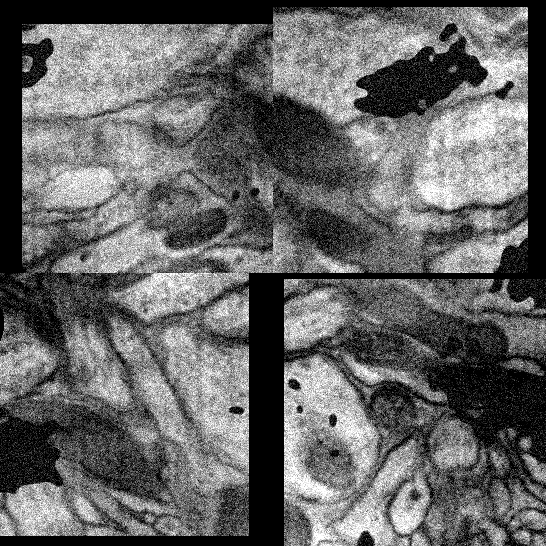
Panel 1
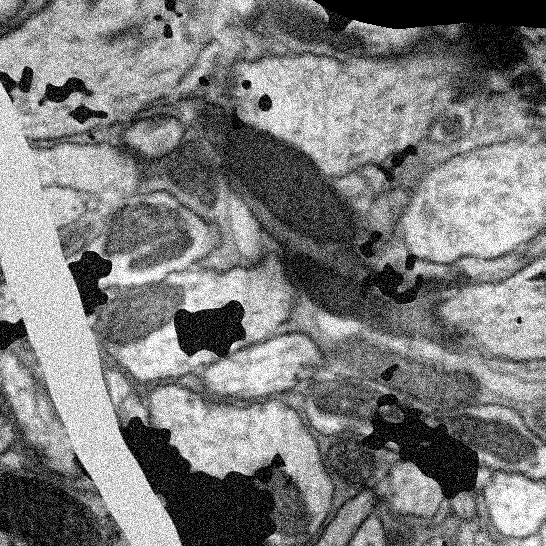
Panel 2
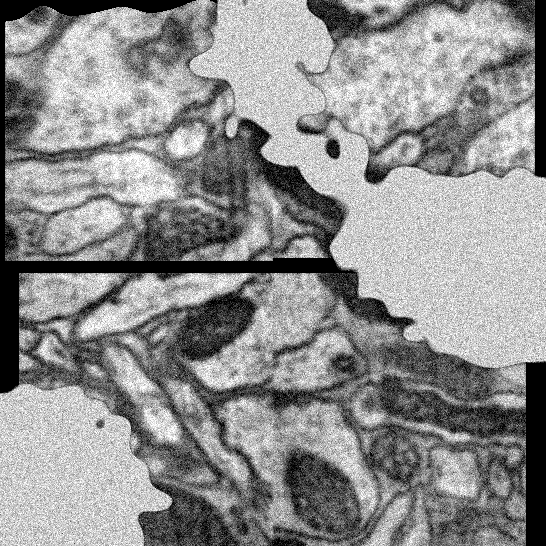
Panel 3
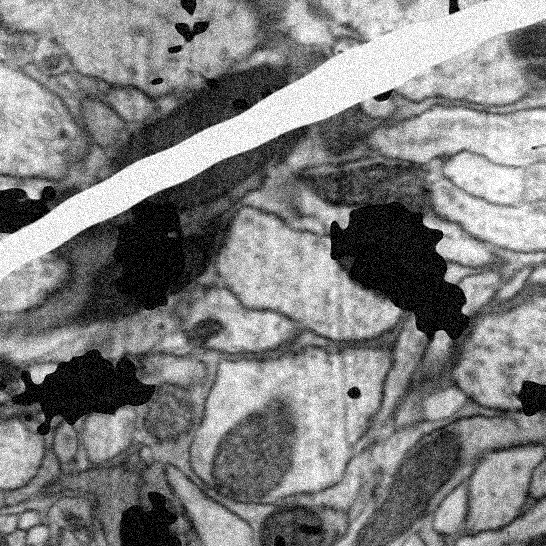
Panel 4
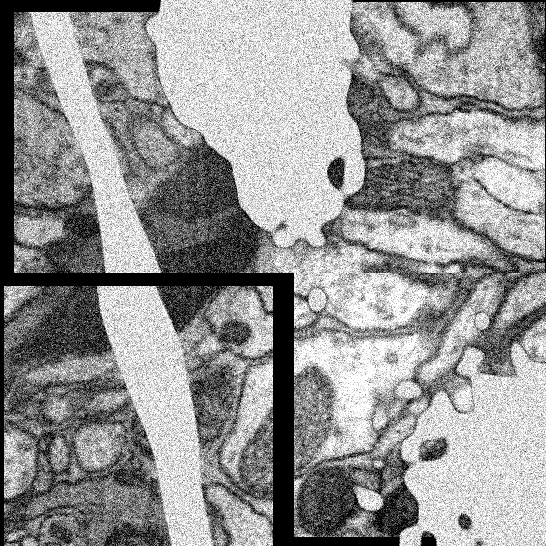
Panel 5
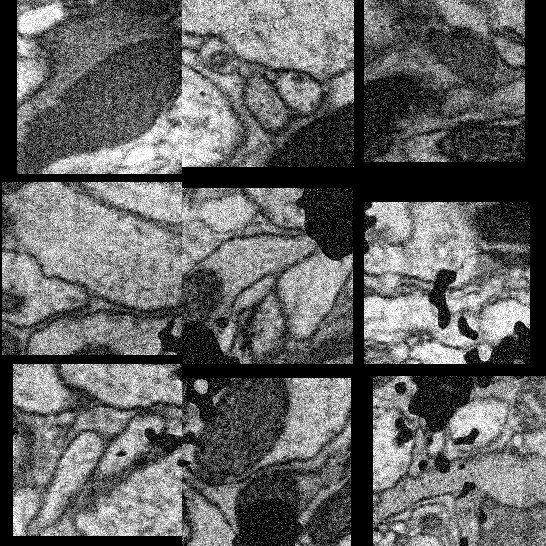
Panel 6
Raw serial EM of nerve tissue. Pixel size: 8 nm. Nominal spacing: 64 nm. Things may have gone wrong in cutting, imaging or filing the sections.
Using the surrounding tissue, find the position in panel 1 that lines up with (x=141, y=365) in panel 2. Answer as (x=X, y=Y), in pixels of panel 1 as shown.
(x=144, y=304)

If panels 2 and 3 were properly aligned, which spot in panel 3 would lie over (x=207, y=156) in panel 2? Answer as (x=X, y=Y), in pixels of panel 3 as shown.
(x=230, y=160)

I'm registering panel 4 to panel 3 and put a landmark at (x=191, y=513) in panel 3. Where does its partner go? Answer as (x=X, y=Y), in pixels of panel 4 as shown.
(x=419, y=466)

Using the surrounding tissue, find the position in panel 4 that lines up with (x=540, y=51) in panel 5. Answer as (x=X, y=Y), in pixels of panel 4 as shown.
(x=507, y=44)

